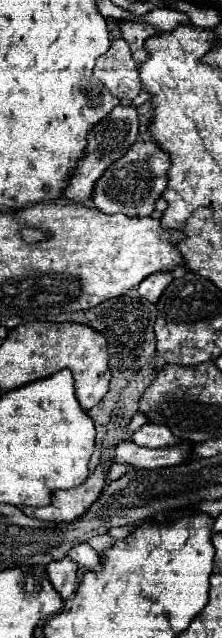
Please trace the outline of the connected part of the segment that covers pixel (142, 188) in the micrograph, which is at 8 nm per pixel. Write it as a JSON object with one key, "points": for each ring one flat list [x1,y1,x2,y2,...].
{"points":[[137,141,97,181,93,191,93,205,109,215,125,213,127,217,149,217,153,213,153,203,161,197,161,193,167,187,167,163,169,155,161,151,153,141]]}

